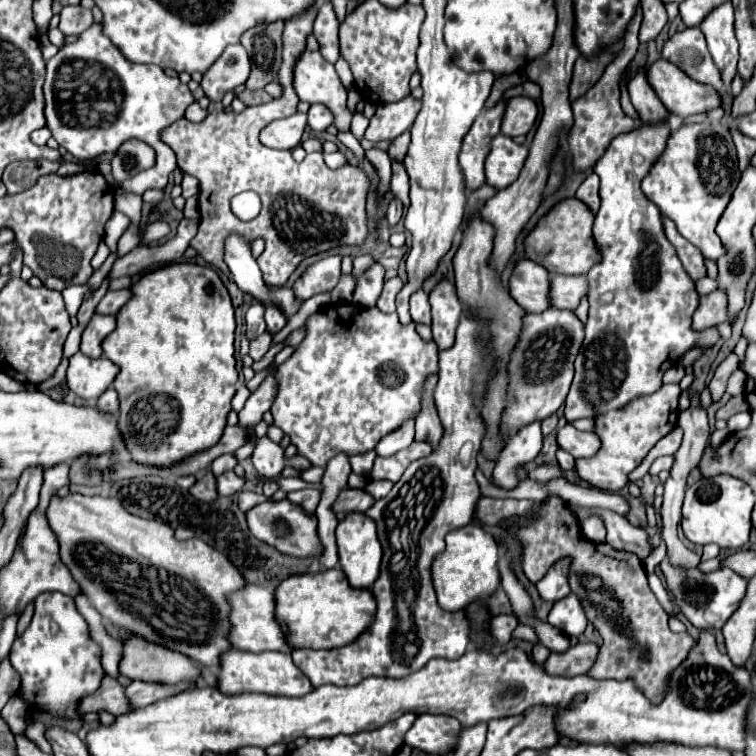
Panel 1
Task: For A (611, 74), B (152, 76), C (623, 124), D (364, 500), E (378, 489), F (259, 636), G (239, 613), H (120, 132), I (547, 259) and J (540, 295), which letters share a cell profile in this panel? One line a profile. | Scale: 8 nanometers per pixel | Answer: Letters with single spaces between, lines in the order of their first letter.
A C
B H
D
E
F G
I
J

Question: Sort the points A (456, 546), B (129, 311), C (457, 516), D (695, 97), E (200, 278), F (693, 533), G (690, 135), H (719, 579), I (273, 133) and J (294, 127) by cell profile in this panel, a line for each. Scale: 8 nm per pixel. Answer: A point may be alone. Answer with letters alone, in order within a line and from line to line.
A
B E
C
D
F
G
H
I J

